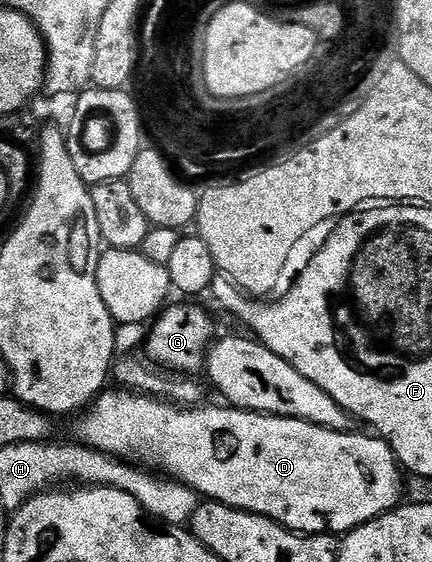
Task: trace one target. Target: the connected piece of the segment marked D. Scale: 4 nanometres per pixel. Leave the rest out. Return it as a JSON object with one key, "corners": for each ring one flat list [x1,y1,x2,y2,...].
{"corners":[[106,390,84,409,76,417,77,436,80,443,88,448,94,448,100,452,106,452,108,456,118,460,132,462,137,466,144,466,149,470,156,470,166,477,181,481,197,491,197,495,209,502,225,504,228,508,238,508,241,512,254,512,260,516,266,516,289,528,292,532,300,532,306,536,324,536,326,534,344,534,353,528,358,528,361,524,373,520,376,516,382,516,384,512,389,512,398,507,403,500,403,469,397,463,397,455,389,449,386,440,378,438,376,435,360,436,357,430,347,432,336,432,327,430,318,424,312,424,306,420,292,420,286,416,266,416,263,412,246,412,243,408,224,406,225,408,205,408,206,406,178,406,164,398,146,396,139,392,128,390]]}

